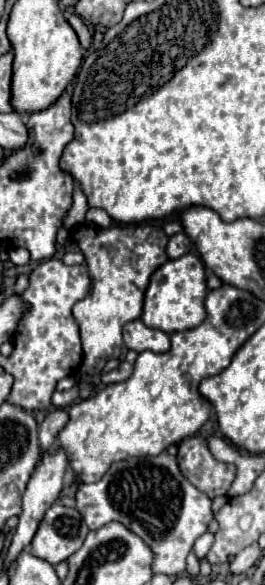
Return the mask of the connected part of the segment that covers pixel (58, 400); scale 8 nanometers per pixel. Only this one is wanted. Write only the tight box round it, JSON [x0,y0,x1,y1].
[52,390,78,408]

